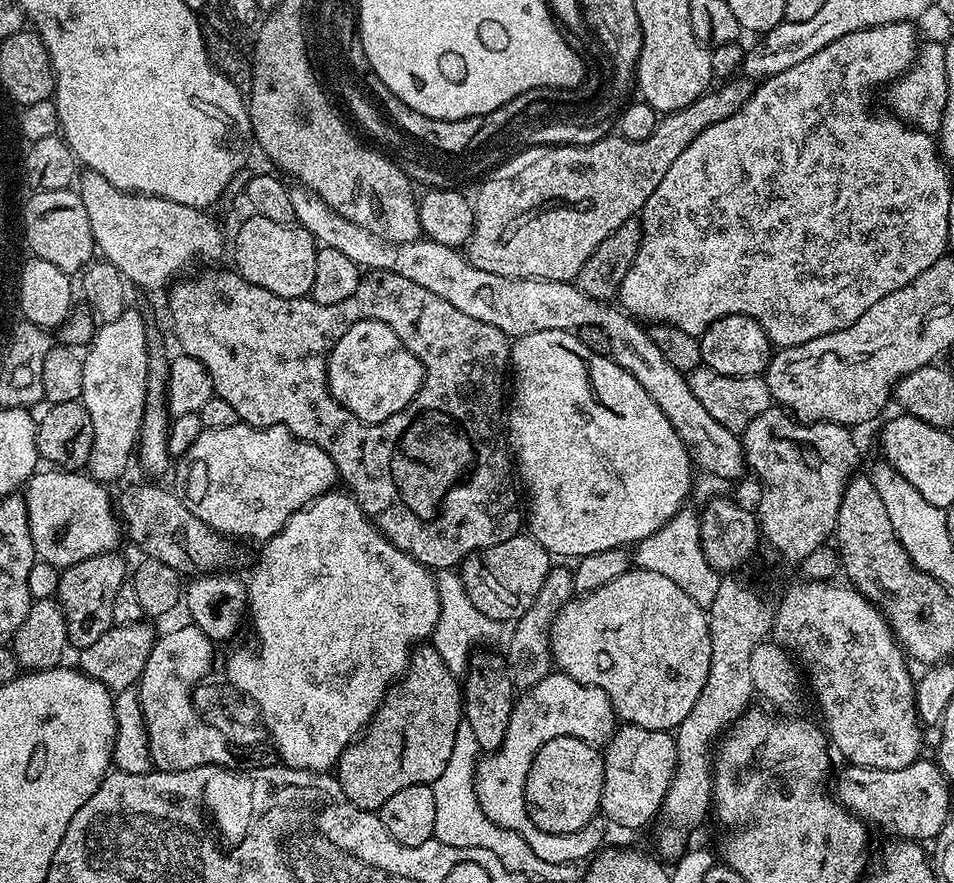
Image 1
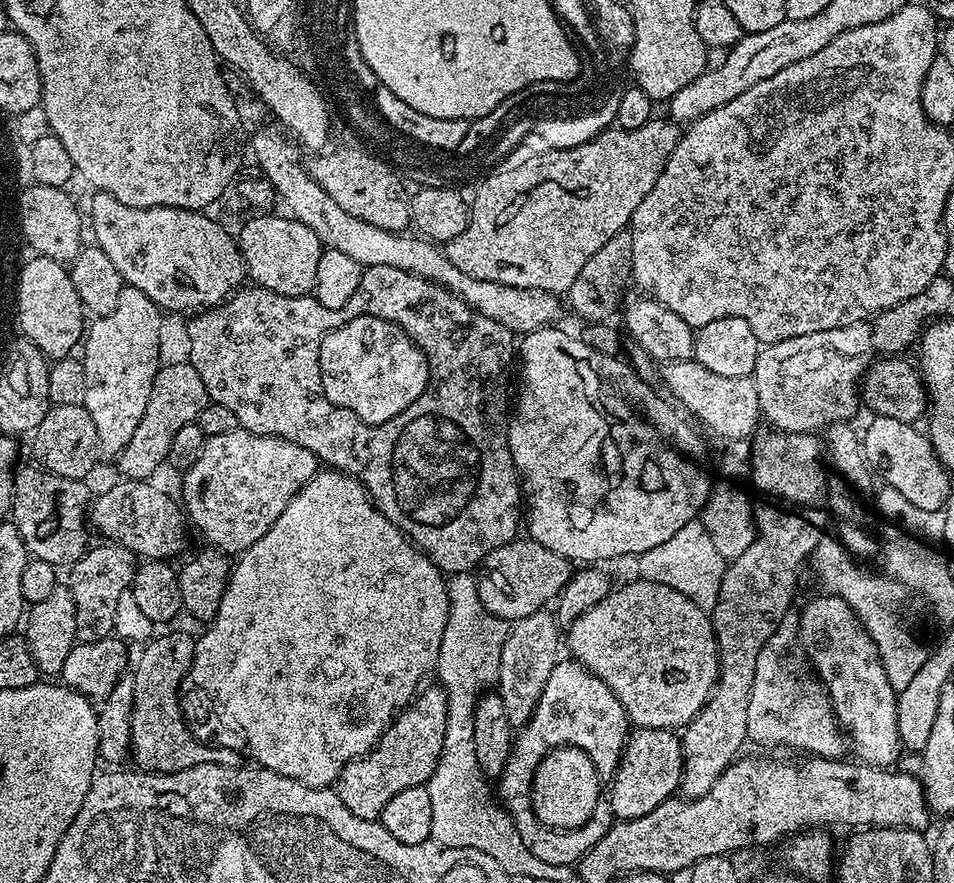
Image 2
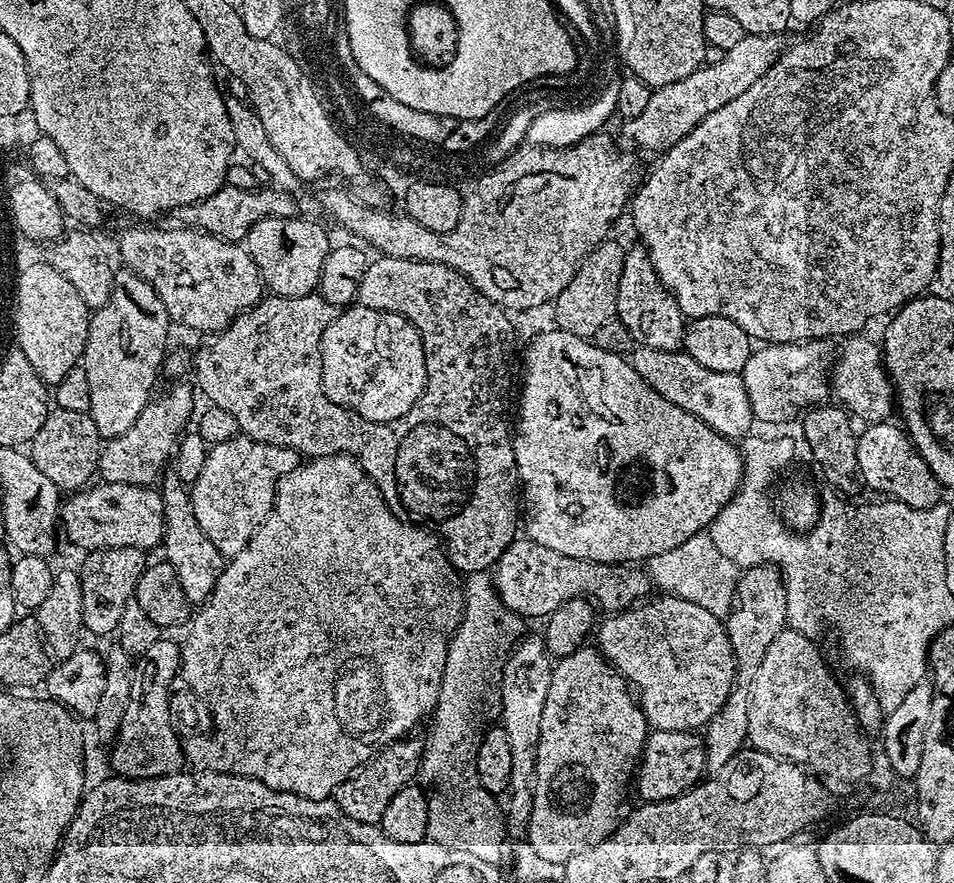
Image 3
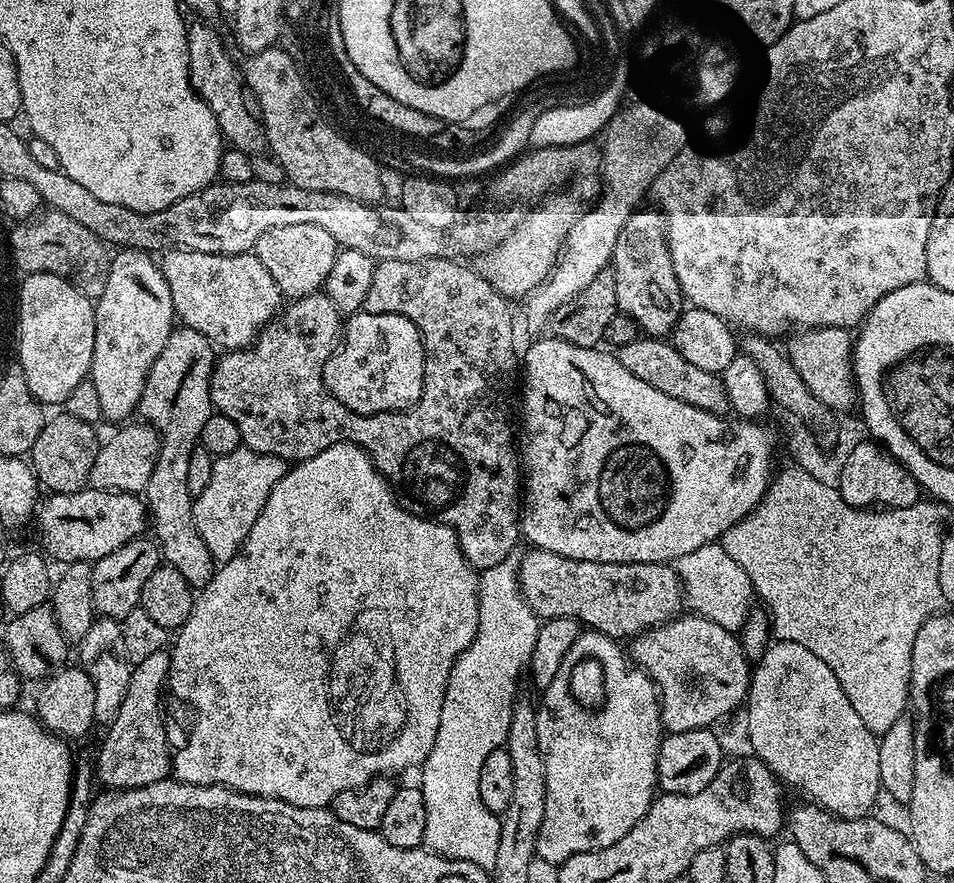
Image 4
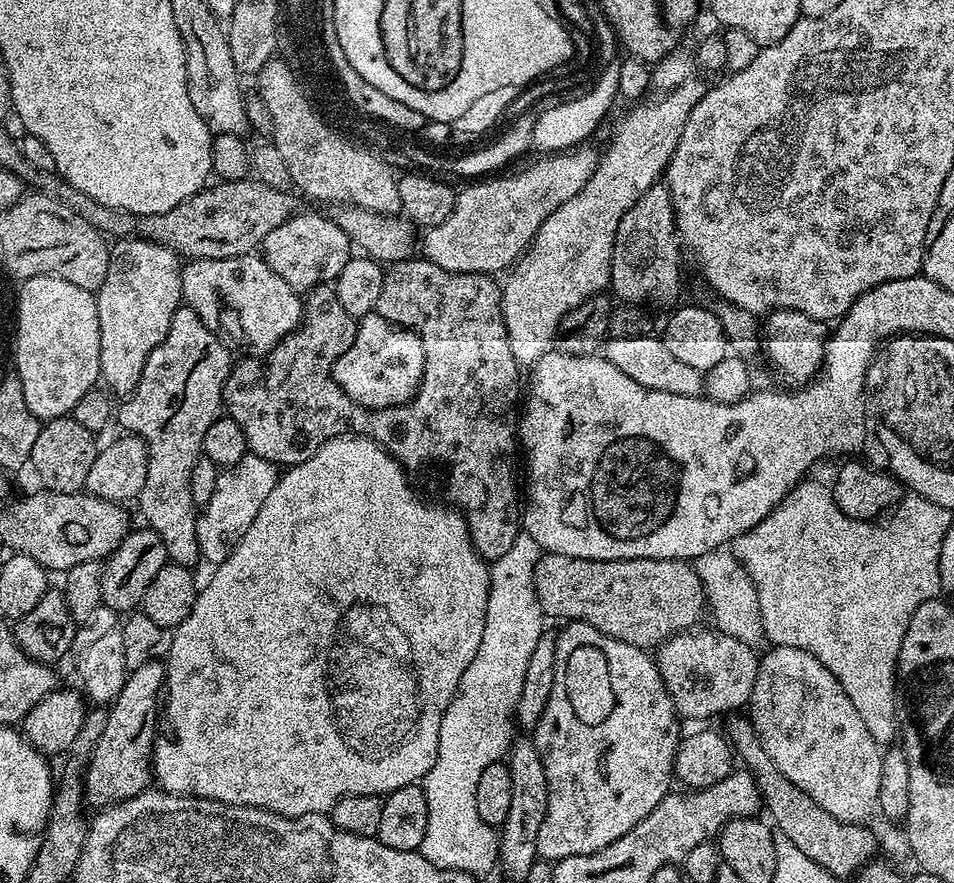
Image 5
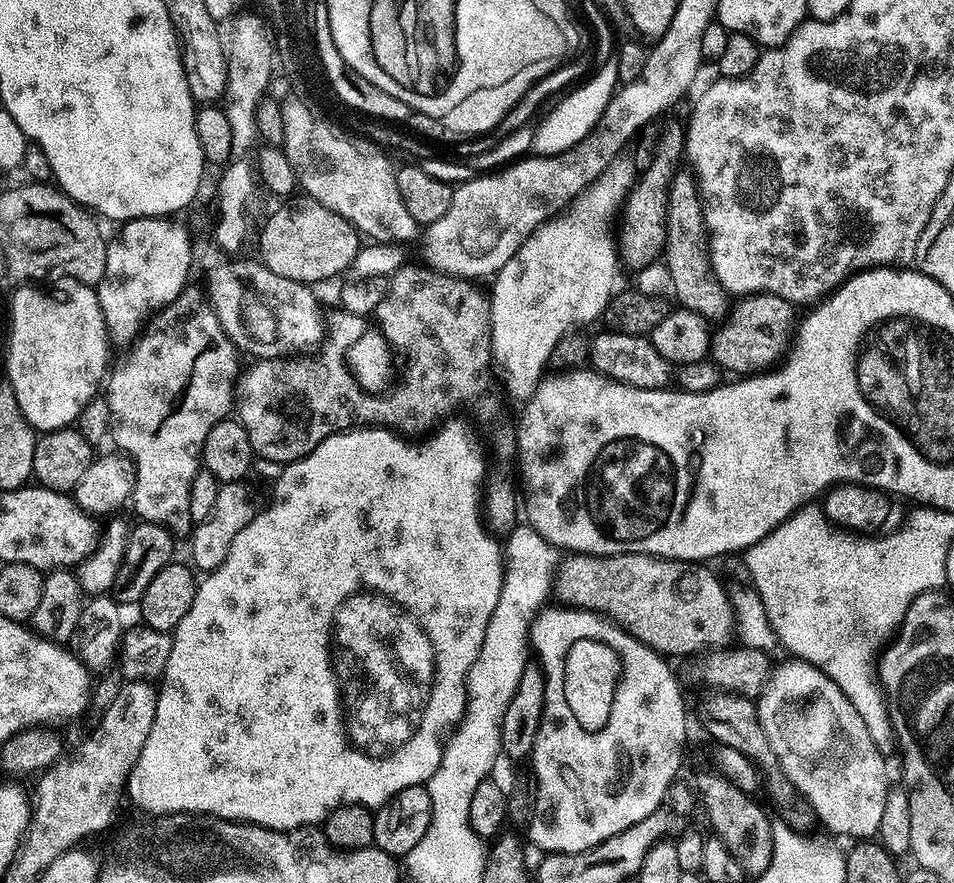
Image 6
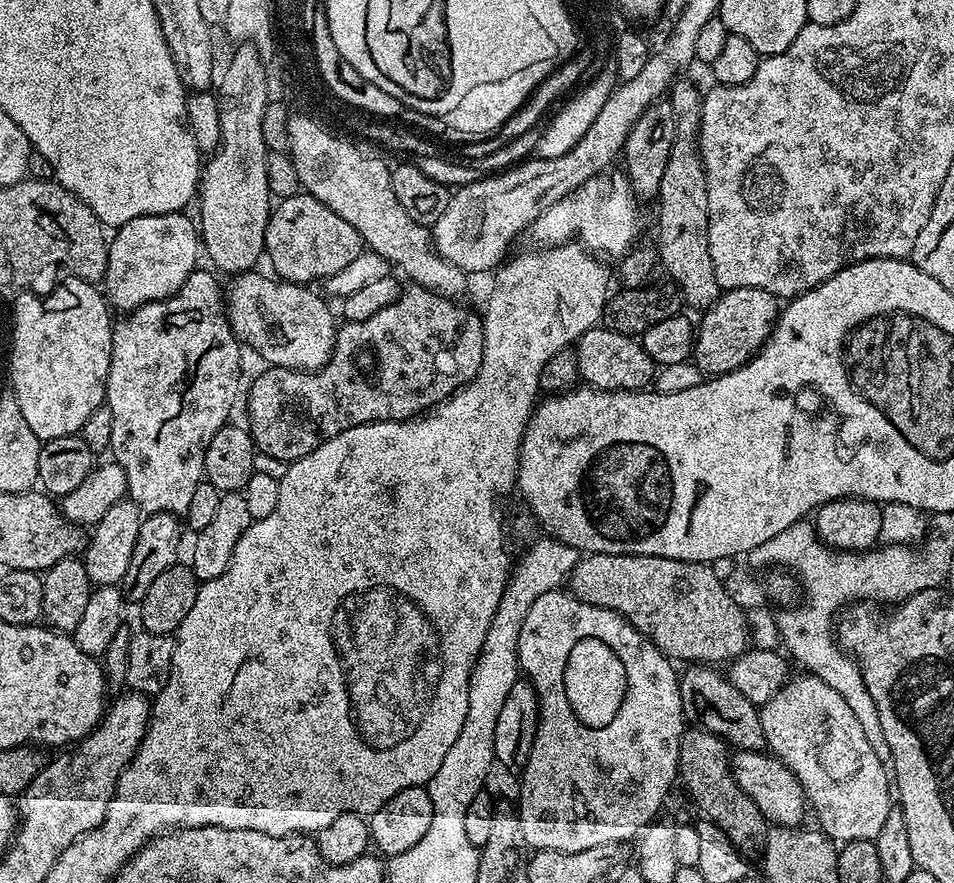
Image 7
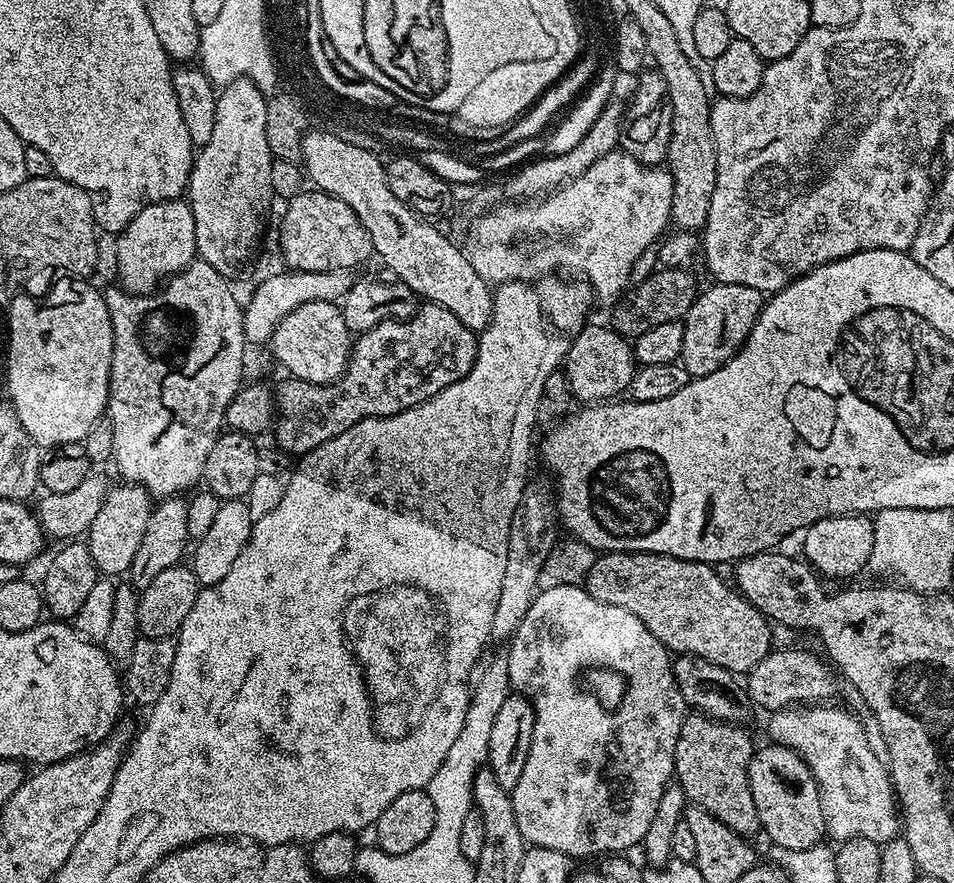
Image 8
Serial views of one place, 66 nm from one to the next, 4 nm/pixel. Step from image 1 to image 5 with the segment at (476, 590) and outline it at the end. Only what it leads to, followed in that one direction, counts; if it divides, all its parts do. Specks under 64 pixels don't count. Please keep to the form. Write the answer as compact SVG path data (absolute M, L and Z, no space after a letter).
M544 552L536 567L534 582L536 583L538 602L545 617L552 618L552 616L561 616L561 621L564 622L583 622L594 626L594 630L602 630L602 634L606 634L610 638L618 638L630 646L645 650L655 650L659 648L665 640L676 636L679 632L695 629L697 625L699 625L696 623L699 622L700 615L705 615L706 612L703 582L699 580L695 567L687 560L647 560L646 558L638 558L637 560L587 560L586 558L570 558L566 554Z

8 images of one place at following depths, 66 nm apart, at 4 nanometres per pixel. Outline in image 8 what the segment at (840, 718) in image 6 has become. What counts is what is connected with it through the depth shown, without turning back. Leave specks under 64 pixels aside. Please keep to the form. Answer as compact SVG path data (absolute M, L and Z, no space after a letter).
M832 704L793 706L773 713L769 719L769 739L775 743L794 749L815 776L820 787L820 801L823 804L823 816L827 835L843 842L852 837L869 838L875 844L884 845L895 839L900 830L900 811L892 786L891 773L879 763L869 743L862 723L843 707L834 708Z

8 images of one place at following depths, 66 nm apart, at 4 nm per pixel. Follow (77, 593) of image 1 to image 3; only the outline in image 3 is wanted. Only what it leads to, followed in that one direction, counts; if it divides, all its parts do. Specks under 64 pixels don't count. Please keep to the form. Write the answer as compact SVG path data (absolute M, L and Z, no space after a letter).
M102 548L87 553L84 565L78 568L82 582L82 614L85 633L111 637L118 622L122 622L122 610L133 603L138 578L146 567L145 549Z

